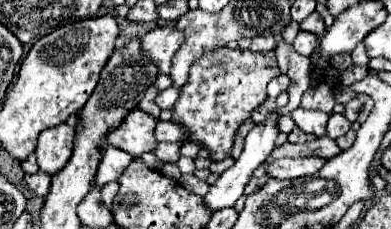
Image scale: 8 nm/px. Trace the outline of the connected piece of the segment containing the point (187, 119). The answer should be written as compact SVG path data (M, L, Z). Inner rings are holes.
M226 46L214 52L210 50L190 66L190 78L174 104L172 122L188 130L188 140L212 150L210 160L222 160L230 156L236 128L266 100L266 86L276 76L280 76L280 68L274 50L250 52L240 48L230 50Z

